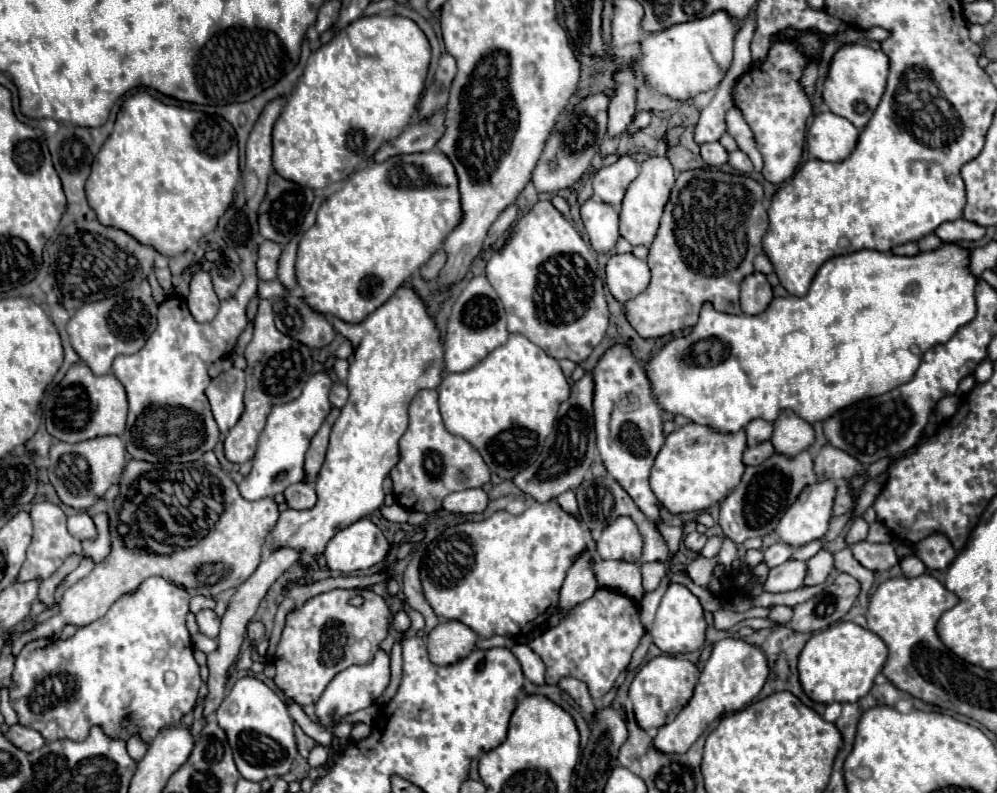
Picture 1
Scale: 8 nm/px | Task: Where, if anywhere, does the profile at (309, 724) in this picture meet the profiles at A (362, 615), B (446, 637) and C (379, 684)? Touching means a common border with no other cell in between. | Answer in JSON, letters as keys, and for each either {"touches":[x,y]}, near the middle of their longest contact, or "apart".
{"A":{"touches":[294,702]},"B":"apart","C":{"touches":[322,722]}}

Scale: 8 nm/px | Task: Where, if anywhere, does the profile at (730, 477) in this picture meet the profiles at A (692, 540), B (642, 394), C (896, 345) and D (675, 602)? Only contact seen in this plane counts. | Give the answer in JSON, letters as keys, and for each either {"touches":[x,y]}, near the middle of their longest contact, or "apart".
{"A":"apart","B":{"touches":[651,469]},"C":{"touches":[715,428]},"D":"apart"}

